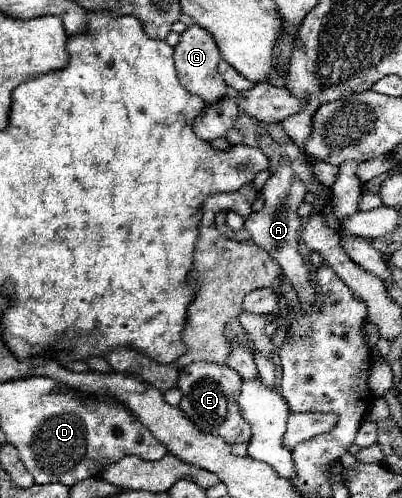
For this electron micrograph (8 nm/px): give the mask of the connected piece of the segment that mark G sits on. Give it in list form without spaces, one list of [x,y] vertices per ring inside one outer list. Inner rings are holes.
[[[191,26],[181,34],[179,44],[175,46],[175,68],[179,74],[179,82],[191,92],[201,96],[205,102],[219,102],[221,98],[227,96],[227,84],[223,82],[221,74],[217,72],[217,64],[221,60],[219,48],[213,44],[215,40],[201,28],[201,26]]]

